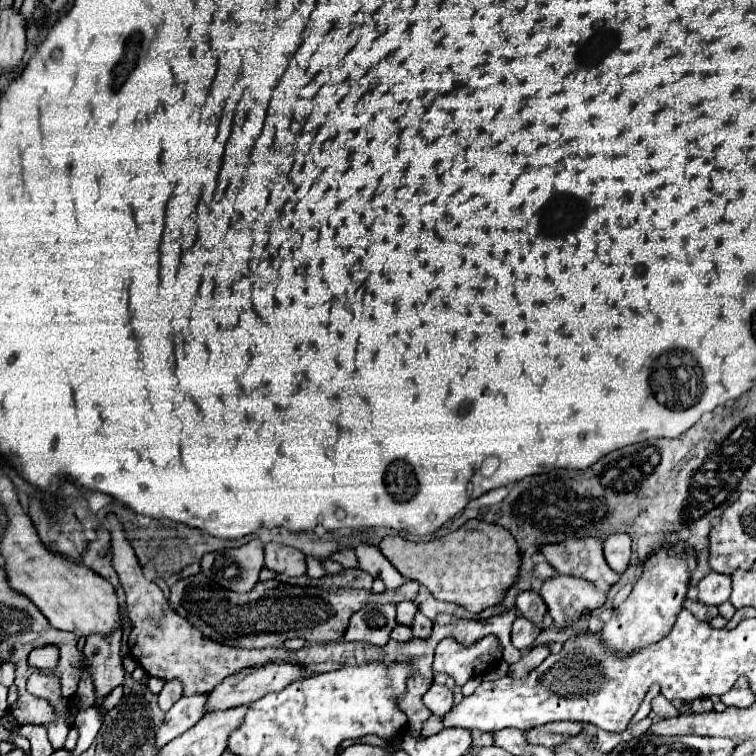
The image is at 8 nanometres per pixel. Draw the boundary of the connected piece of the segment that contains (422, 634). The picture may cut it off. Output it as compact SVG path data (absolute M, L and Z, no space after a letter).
M418 612L412 624L412 632L416 638L428 638L428 634L432 634L432 622L422 612Z

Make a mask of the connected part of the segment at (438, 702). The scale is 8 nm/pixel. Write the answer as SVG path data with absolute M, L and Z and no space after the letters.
M434 684L426 692L426 696L424 696L424 704L432 710L432 714L444 716L452 708L452 704L454 704L454 694L452 694L450 688L440 686L440 684Z

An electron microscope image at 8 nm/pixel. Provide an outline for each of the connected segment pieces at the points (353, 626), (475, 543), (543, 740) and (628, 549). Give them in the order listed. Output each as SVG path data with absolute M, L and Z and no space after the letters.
M392 604L366 606L352 616L344 638L348 642L358 640L368 642L372 646L386 646L390 640L392 626L396 626L396 606Z
M470 520L456 532L450 532L430 542L410 542L400 536L386 536L378 548L402 576L426 586L436 600L454 602L458 606L464 606L472 614L480 614L482 610L500 604L502 598L506 596L506 590L518 580L520 570L520 550L516 546L514 536L502 526L486 524L480 520Z
M550 722L548 726L536 726L528 730L524 736L530 744L540 744L546 748L556 748L568 738L576 736L582 730L582 724L578 722Z
M612 534L606 542L604 542L604 556L608 566L622 574L626 572L628 564L630 564L630 556L632 556L632 540L628 534Z

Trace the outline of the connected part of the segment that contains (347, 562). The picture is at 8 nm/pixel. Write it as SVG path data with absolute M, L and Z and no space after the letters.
M342 550L342 552L334 554L332 560L340 562L344 568L358 568L358 560L356 560L356 554L352 550Z

